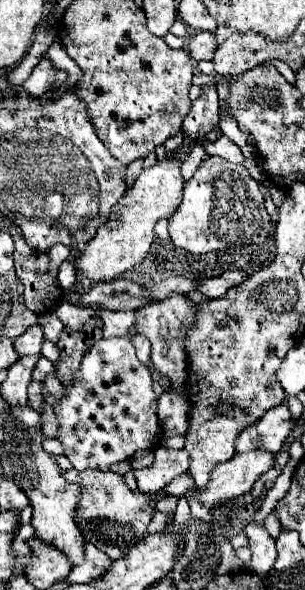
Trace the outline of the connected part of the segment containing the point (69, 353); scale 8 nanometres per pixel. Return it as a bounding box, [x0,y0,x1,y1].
[57,318,101,384]

